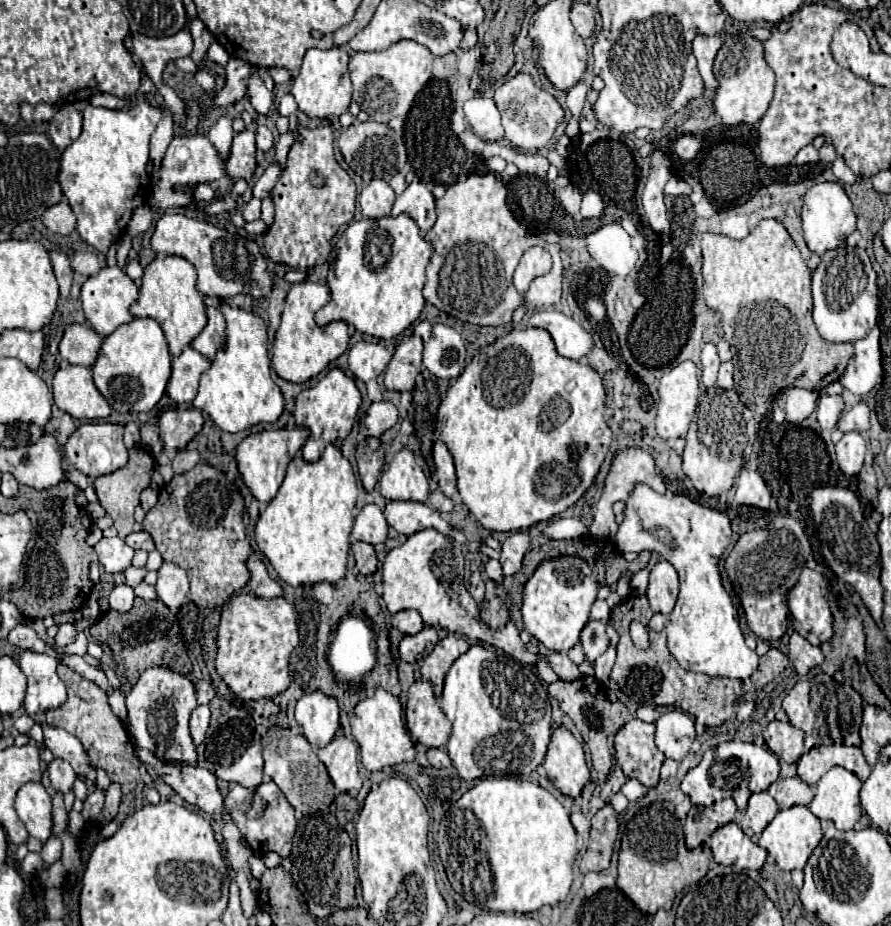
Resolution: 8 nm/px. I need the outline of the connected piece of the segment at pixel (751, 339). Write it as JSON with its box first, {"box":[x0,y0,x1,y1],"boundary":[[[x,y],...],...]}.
{"box":[702,220,854,414],"boundary":[[[762,220],[742,240],[704,234],[702,254],[704,298],[722,314],[724,336],[734,352],[734,388],[752,412],[764,414],[778,392],[798,384],[810,368],[819,378],[816,390],[842,376],[854,348],[830,344],[818,334],[812,320],[812,272],[780,220]]]}

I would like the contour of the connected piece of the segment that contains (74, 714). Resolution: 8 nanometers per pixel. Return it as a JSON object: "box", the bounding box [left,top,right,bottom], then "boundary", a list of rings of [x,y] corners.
{"box":[46,662,140,794],"boundary":[[[62,662],[58,664],[58,676],[64,680],[64,684],[68,688],[68,700],[58,710],[46,712],[48,724],[54,728],[62,728],[62,730],[70,732],[72,736],[76,736],[82,742],[84,750],[88,752],[92,766],[104,768],[106,774],[110,776],[110,780],[118,782],[122,786],[124,794],[132,792],[136,788],[136,784],[140,782],[140,772],[138,772],[140,762],[134,754],[134,744],[130,742],[124,722],[110,710],[108,694],[98,684],[78,676],[78,672],[74,672],[72,668],[68,668]]]}

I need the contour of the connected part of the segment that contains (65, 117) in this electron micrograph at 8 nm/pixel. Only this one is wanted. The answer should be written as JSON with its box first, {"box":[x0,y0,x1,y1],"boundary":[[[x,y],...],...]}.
{"box":[50,104,82,150],"boundary":[[[64,104],[58,114],[50,120],[50,138],[52,143],[58,146],[58,150],[66,150],[72,142],[68,142],[68,138],[76,138],[82,130],[82,114]]]}

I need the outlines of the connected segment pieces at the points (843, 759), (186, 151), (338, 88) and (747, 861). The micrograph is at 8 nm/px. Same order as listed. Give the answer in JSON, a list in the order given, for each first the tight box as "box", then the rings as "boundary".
[{"box":[798,746,870,786],"boundary":[[[814,746],[798,760],[798,776],[808,784],[816,786],[816,782],[832,768],[842,766],[854,772],[862,782],[870,776],[870,764],[862,756],[862,750],[856,746]]]},{"box":[152,136,224,210],"boundary":[[[176,136],[164,158],[162,158],[162,168],[160,168],[160,182],[154,190],[152,196],[152,204],[166,210],[166,208],[180,208],[192,202],[192,194],[190,188],[194,188],[196,184],[202,182],[212,182],[224,176],[224,162],[218,158],[216,148],[210,144],[210,140],[206,136]]]},{"box":[292,46,352,120],"boundary":[[[332,46],[328,50],[310,48],[304,56],[302,68],[292,84],[292,94],[298,102],[298,108],[310,116],[310,118],[324,118],[332,116],[332,120],[338,120],[342,112],[348,110],[352,100],[352,82],[350,82],[350,70],[348,70],[350,56],[342,46]]]},{"box":[710,822,766,870],"boundary":[[[736,822],[718,828],[718,832],[710,836],[710,848],[714,860],[724,866],[760,870],[766,860],[766,850],[754,844]]]}]

